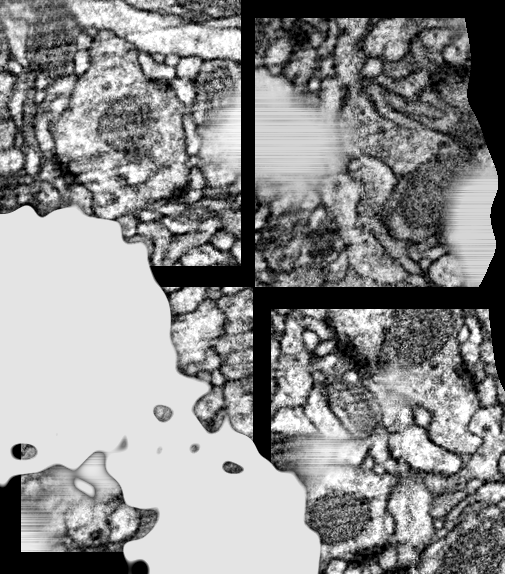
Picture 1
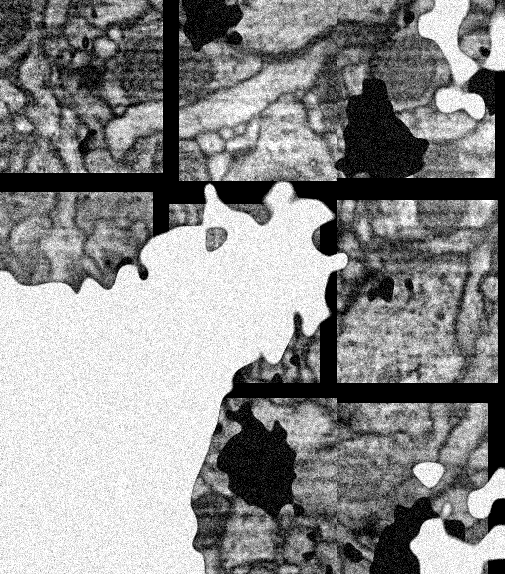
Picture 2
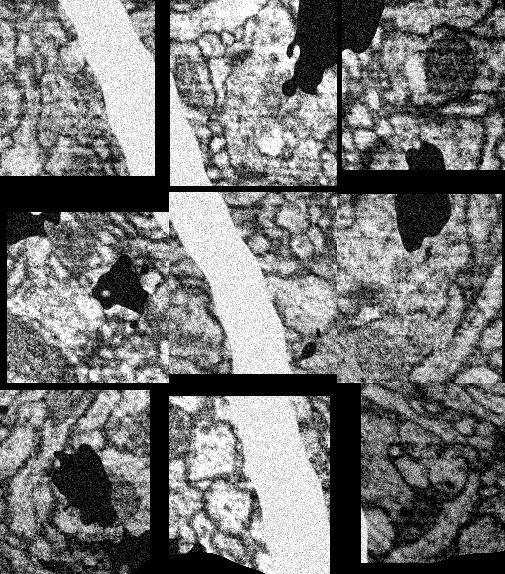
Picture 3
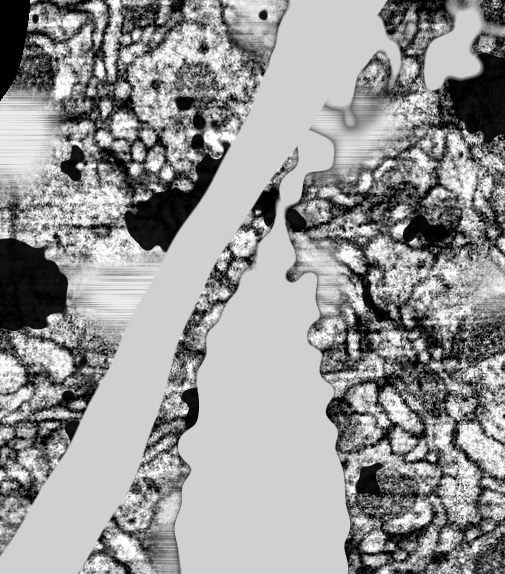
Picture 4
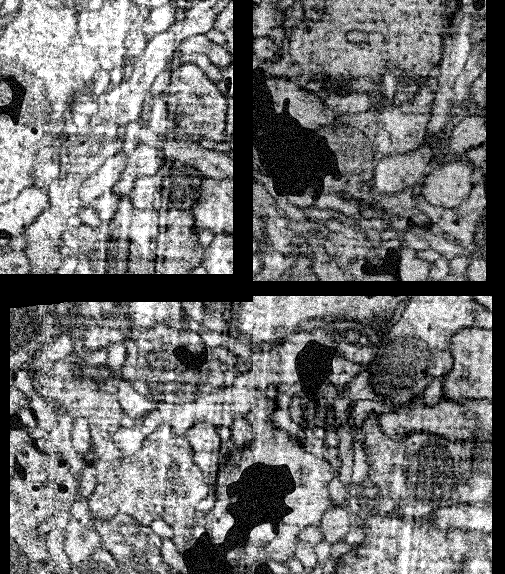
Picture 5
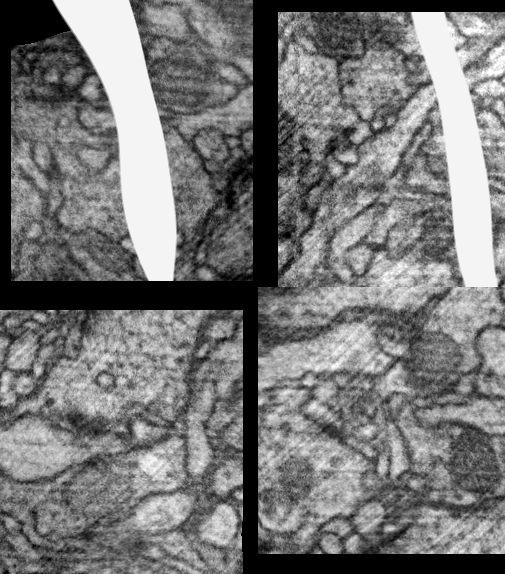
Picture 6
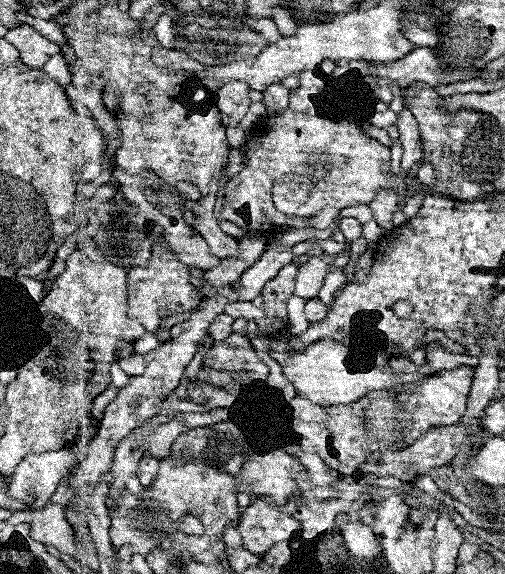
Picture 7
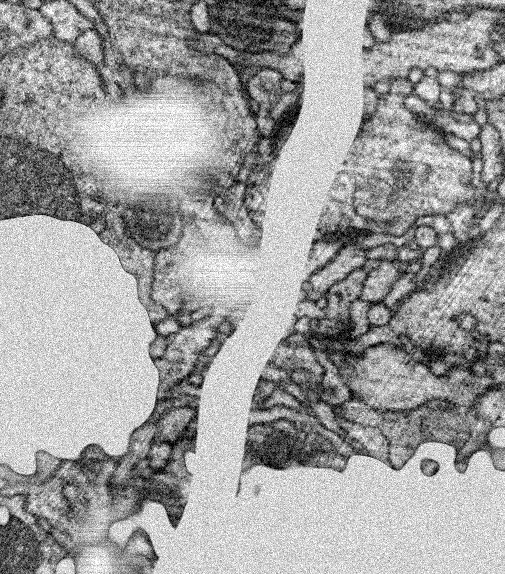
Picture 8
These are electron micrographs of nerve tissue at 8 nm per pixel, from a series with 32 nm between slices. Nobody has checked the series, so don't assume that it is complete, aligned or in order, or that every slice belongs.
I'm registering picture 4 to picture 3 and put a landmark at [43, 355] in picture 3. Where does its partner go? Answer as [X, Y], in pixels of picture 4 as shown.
[474, 336]

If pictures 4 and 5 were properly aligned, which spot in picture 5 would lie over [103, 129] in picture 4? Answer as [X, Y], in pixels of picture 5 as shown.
[356, 527]

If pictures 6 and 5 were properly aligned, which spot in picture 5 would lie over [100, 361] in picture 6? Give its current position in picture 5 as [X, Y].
[349, 19]

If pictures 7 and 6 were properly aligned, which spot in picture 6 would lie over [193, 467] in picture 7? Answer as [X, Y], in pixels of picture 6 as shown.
[411, 255]

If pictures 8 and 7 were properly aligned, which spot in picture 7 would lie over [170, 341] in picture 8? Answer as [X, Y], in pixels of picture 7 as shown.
[152, 357]

